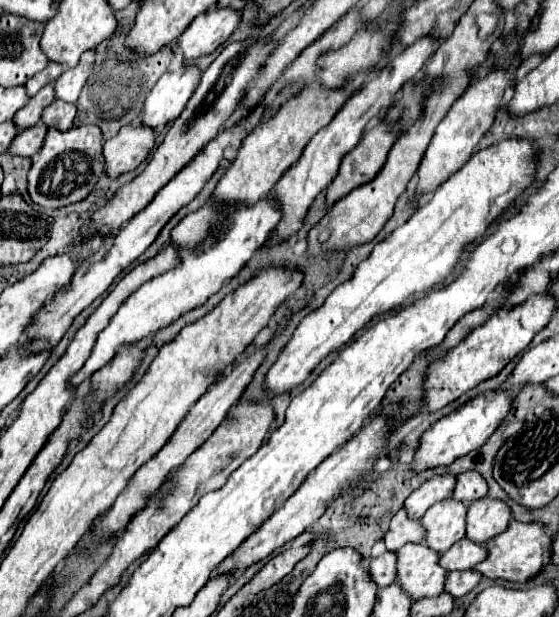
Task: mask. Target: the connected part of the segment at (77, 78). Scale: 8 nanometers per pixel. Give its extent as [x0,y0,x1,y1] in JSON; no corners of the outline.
[55,50,95,102]

